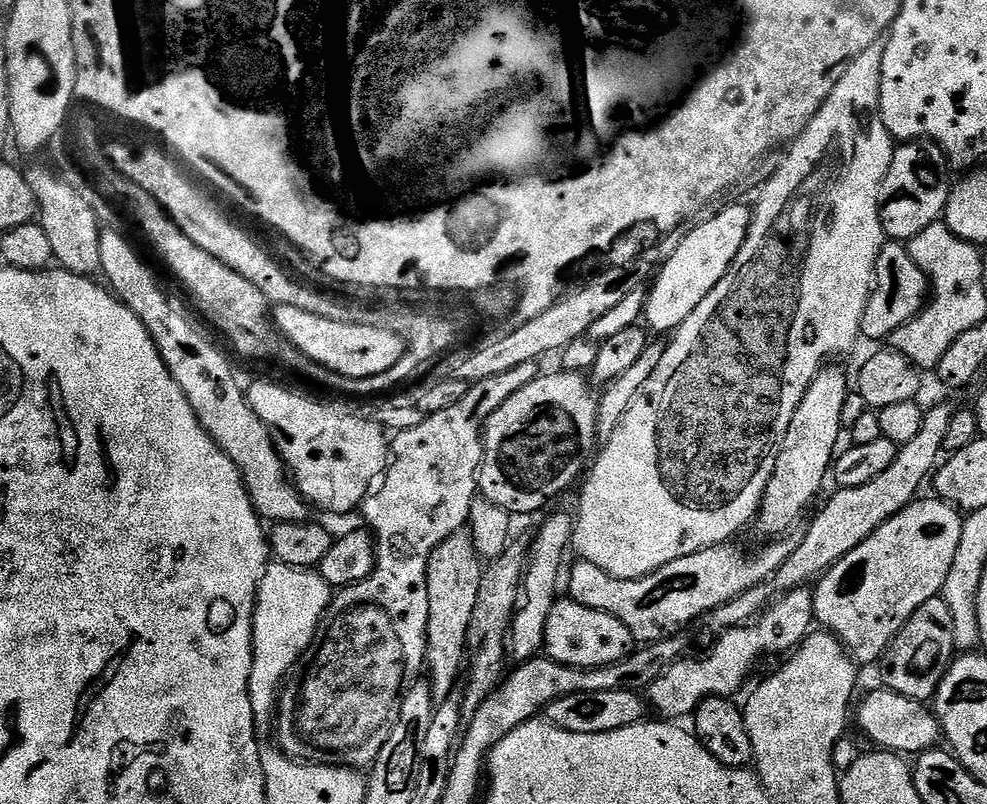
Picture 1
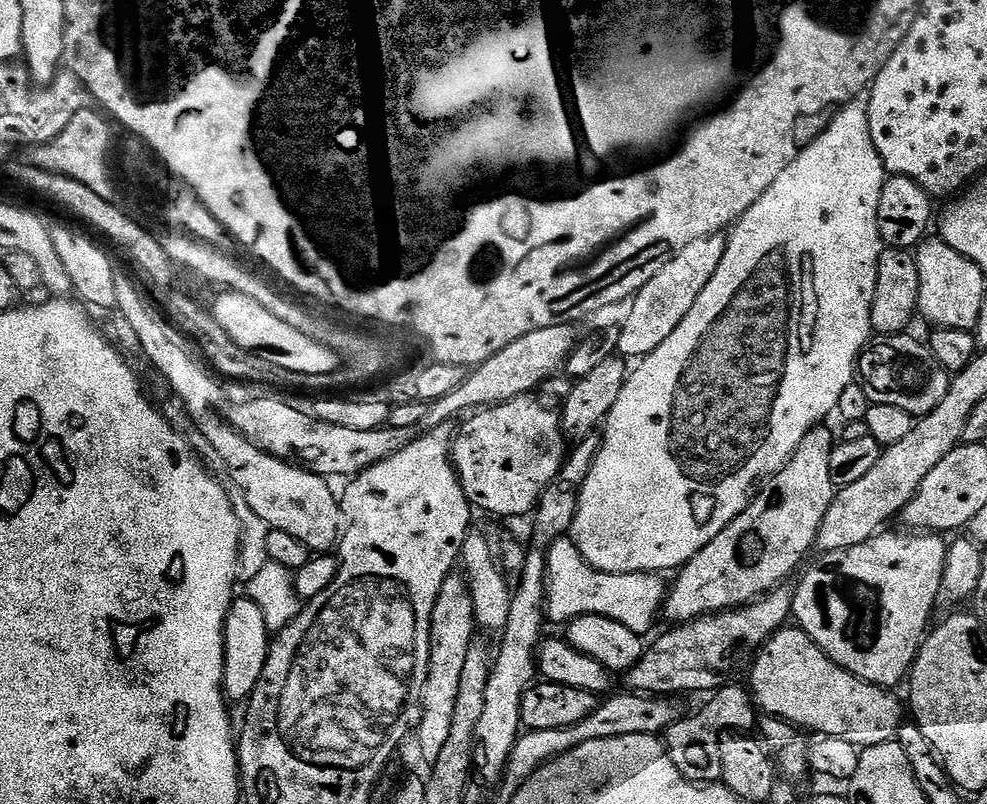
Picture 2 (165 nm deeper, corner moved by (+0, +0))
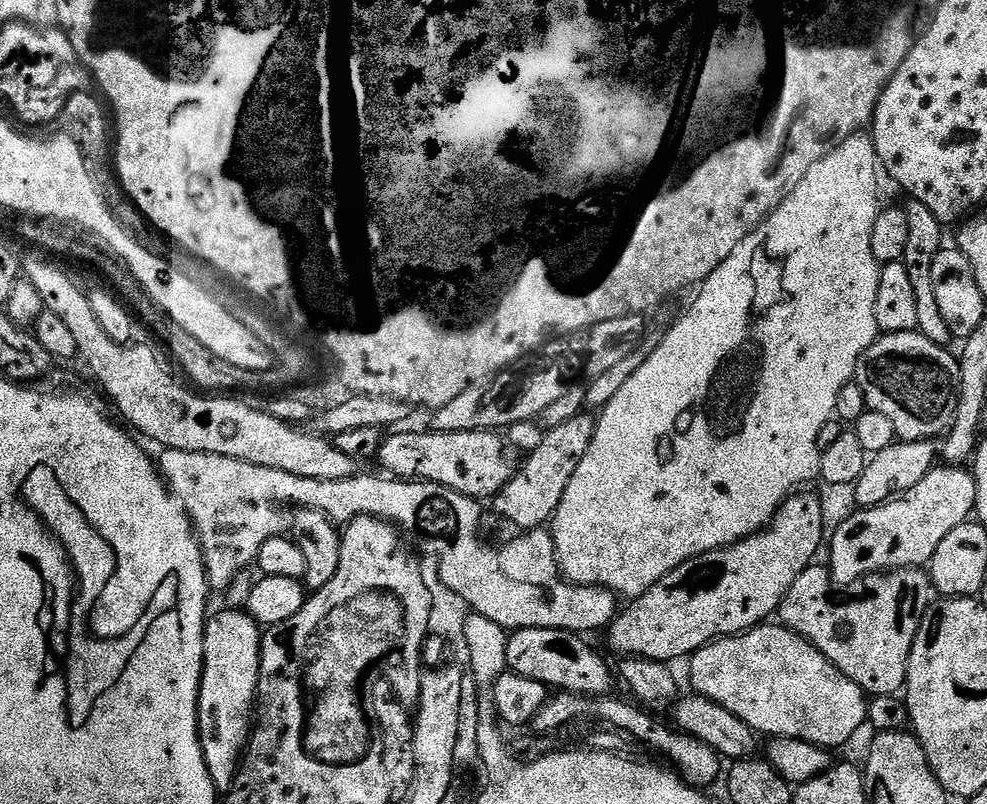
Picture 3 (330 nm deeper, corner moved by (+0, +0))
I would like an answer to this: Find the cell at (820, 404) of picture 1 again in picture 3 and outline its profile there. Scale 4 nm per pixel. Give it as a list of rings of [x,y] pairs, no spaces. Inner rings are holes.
[[[793,494],[780,505],[780,509],[776,515],[772,517],[771,524],[767,525],[766,530],[755,532],[753,536],[747,536],[744,540],[739,540],[736,544],[730,544],[726,548],[716,548],[712,552],[703,552],[701,556],[695,556],[689,560],[685,560],[682,566],[674,568],[670,574],[666,574],[658,582],[654,582],[654,586],[650,586],[650,590],[646,590],[646,594],[635,597],[631,601],[632,604],[628,609],[621,611],[616,619],[608,625],[606,635],[608,635],[608,644],[617,652],[617,657],[627,658],[629,656],[641,656],[647,660],[662,660],[665,662],[673,662],[672,660],[683,661],[685,658],[691,657],[693,652],[697,652],[699,648],[706,644],[712,643],[713,640],[721,639],[725,636],[737,636],[740,632],[746,632],[749,628],[755,628],[767,621],[769,618],[777,615],[780,604],[786,598],[786,594],[790,590],[790,586],[794,586],[794,582],[798,578],[798,574],[802,574],[807,568],[813,567],[816,551],[820,548],[820,543],[825,543],[826,532],[824,536],[824,508],[812,496],[800,496],[801,494]]]

